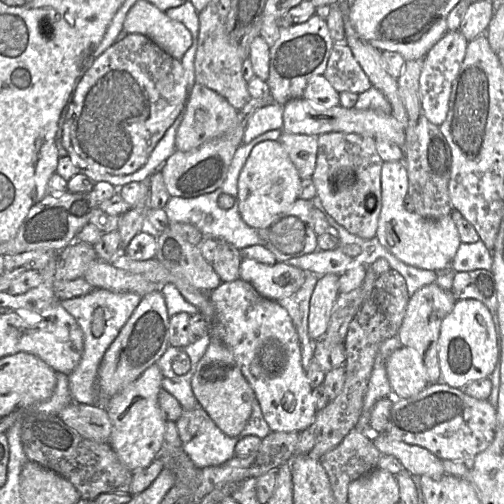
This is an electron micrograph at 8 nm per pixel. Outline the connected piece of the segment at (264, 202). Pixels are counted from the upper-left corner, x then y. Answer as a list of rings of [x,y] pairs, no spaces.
[[[266,140],[251,150],[238,178],[238,208],[243,221],[254,229],[268,227],[299,197],[302,179],[278,140]]]

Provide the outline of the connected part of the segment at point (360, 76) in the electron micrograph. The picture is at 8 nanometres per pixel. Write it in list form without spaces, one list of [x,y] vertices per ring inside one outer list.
[[[334,42],[323,76],[337,92],[361,94],[372,84],[346,42]]]

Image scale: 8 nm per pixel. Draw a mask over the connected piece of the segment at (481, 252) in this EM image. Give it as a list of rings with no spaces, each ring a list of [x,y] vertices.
[[[479,240],[476,243],[461,243],[450,264],[454,272],[467,272],[477,269],[492,270],[493,255],[485,244]]]

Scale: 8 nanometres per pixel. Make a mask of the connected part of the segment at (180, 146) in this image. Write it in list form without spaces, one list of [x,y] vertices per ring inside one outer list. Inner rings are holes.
[[[195,82],[190,93],[184,117],[176,132],[176,150],[190,151],[211,139],[223,135],[236,125],[237,115],[238,110],[229,104],[224,97],[208,87]]]

